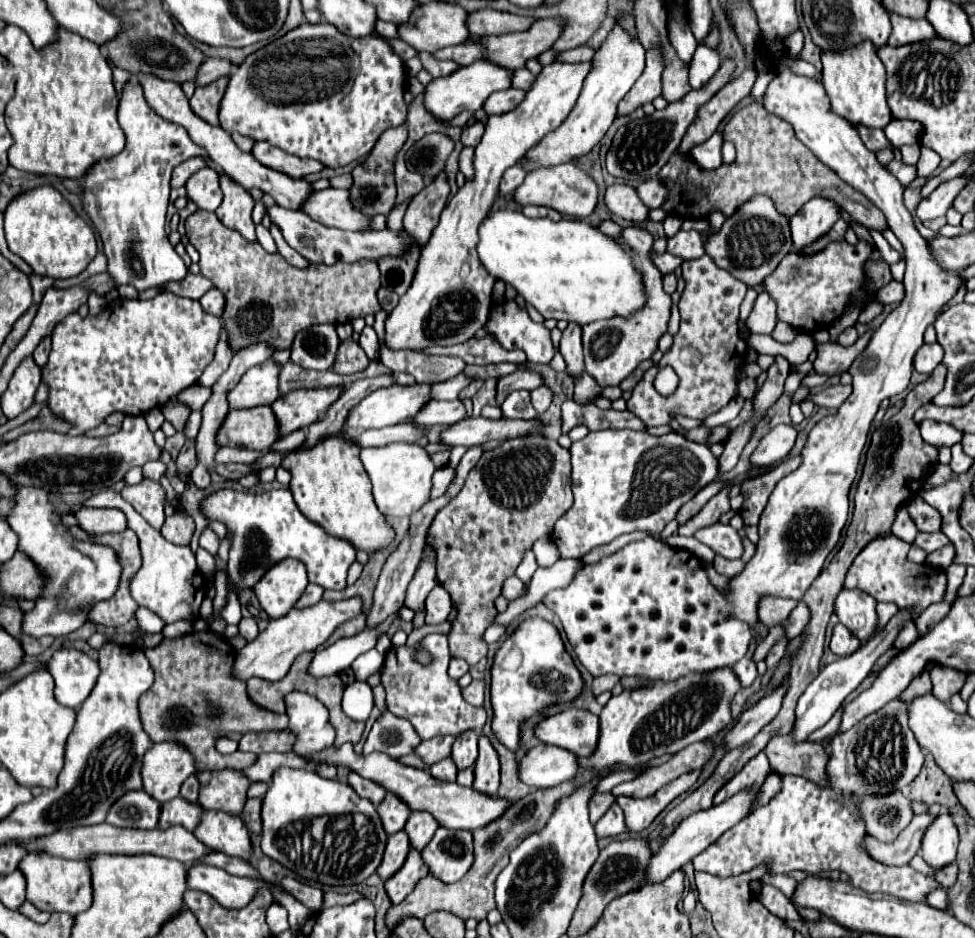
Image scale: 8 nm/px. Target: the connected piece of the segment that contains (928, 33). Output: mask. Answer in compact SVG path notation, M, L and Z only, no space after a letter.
M891 14L891 24L893 32L889 36L889 46L905 46L905 44L915 44L917 40L933 40L937 32L933 26L927 24L927 20L911 20L905 16Z

